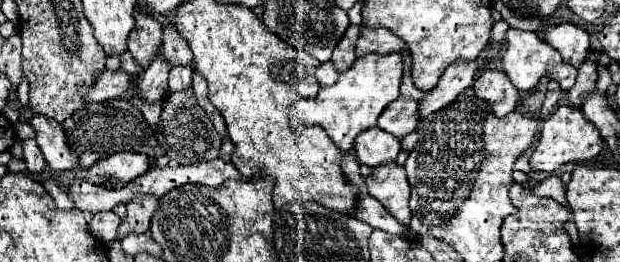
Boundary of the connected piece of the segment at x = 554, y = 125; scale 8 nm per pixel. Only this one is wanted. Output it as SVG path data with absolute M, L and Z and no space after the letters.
M562 105L550 117L546 117L540 141L536 145L536 151L530 157L530 167L534 171L552 173L552 171L560 169L564 163L580 163L580 161L594 159L602 151L602 145L604 145L604 141L600 137L600 131L596 129L596 125L592 121L588 121L578 107Z

